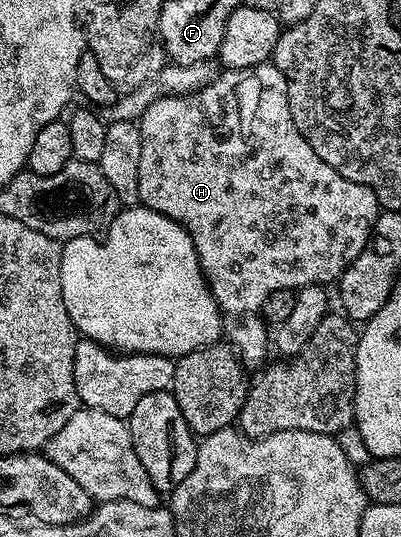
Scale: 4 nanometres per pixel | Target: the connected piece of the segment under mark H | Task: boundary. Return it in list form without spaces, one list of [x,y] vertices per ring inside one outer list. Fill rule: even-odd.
[[[268,61],[240,71],[224,70],[216,74],[210,83],[206,83],[199,91],[190,91],[188,95],[163,95],[137,121],[141,133],[141,161],[138,170],[138,202],[157,213],[165,213],[173,221],[177,221],[193,237],[193,245],[197,249],[199,264],[203,276],[207,279],[207,287],[217,301],[220,311],[227,317],[247,317],[258,312],[265,305],[265,297],[269,293],[277,293],[277,289],[295,291],[314,283],[331,285],[342,275],[343,270],[353,262],[365,249],[375,222],[379,219],[381,208],[373,189],[360,183],[349,181],[337,173],[301,137],[297,125],[293,125],[293,113],[289,113],[287,100],[287,82],[285,77],[275,68],[274,62]]]

